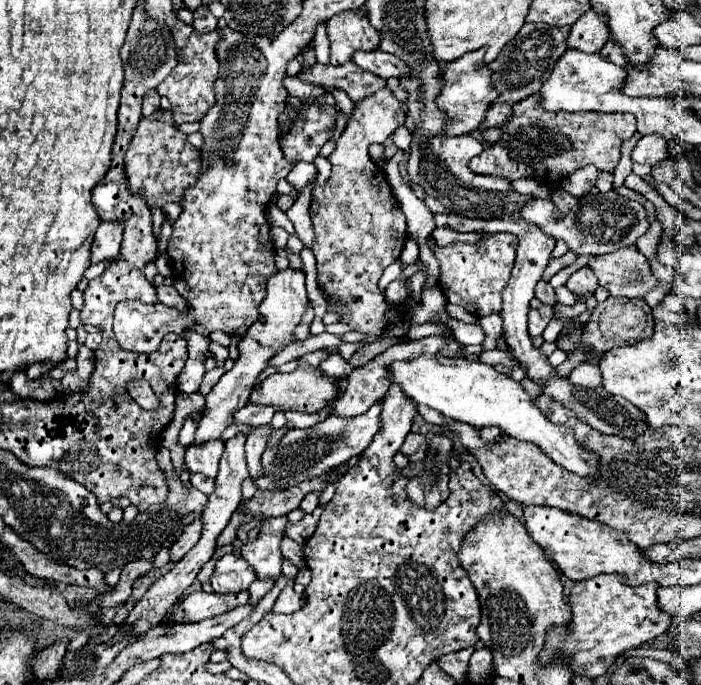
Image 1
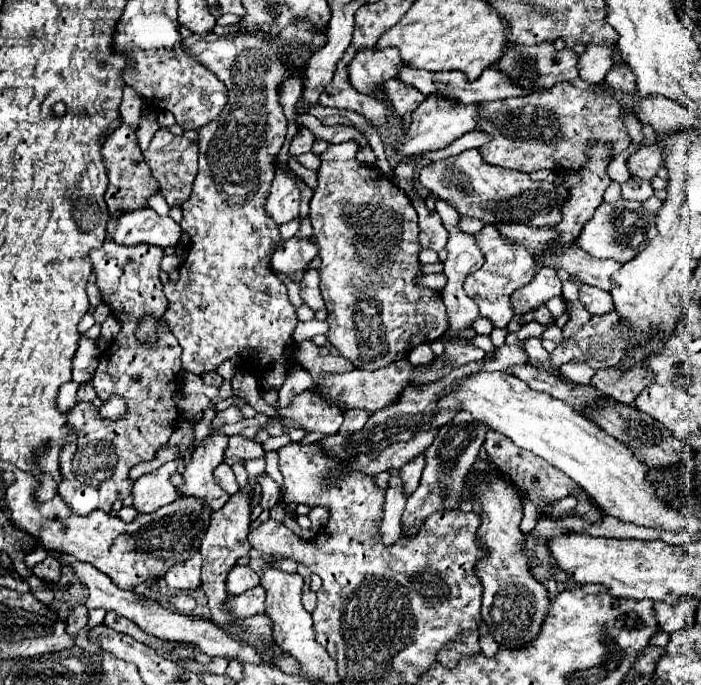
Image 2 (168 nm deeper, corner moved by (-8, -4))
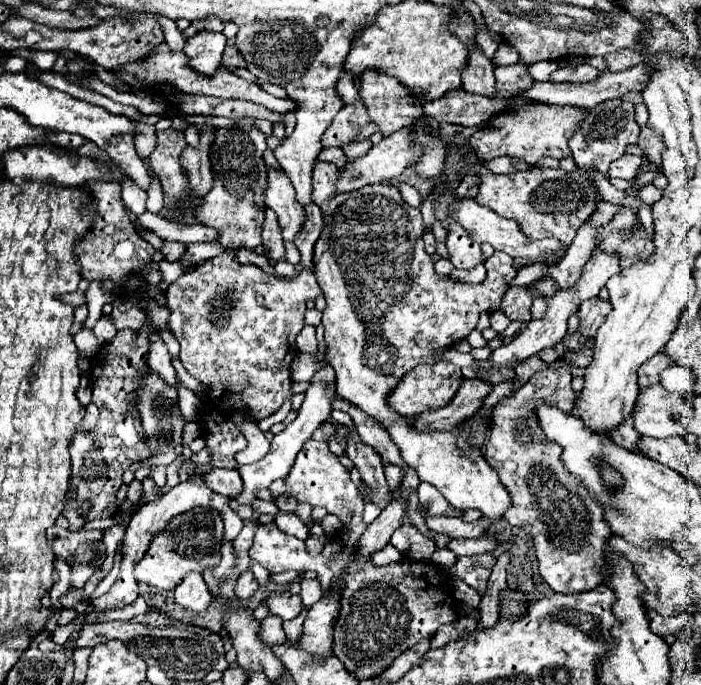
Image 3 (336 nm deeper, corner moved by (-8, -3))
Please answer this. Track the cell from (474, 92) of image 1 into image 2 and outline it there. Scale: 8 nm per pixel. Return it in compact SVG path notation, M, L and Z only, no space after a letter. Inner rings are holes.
M429 95L419 109L413 113L413 121L395 147L395 151L403 157L417 157L427 151L437 151L465 135L467 131L475 129L475 115L477 115L477 105L463 105L463 103L453 103L445 99L443 95Z

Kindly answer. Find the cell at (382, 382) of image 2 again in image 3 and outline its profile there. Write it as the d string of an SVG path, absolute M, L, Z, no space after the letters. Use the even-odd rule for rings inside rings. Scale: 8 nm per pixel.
M435 362L435 364L419 364L417 368L409 370L393 388L393 394L387 396L389 406L399 412L401 416L407 414L421 414L431 408L441 408L445 406L457 392L461 384L461 370L449 362Z

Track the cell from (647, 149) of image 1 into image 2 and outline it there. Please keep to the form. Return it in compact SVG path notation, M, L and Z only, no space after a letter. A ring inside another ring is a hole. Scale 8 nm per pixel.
M651 145L651 149L641 147L635 155L627 159L629 173L637 177L645 177L645 179L653 179L661 165L663 165L663 157L661 157L659 145Z

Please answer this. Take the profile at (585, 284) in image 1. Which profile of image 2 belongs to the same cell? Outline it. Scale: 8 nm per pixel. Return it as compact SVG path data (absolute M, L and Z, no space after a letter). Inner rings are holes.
M583 285L579 289L579 301L591 315L605 315L615 309L611 295L607 291L591 287L591 285Z

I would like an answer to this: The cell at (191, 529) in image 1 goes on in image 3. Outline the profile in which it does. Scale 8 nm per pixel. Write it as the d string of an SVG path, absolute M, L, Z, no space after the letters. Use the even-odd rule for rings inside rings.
M189 572L189 576L185 576L181 584L177 584L175 600L193 612L203 612L211 602L211 594L203 582L203 576L197 572Z

